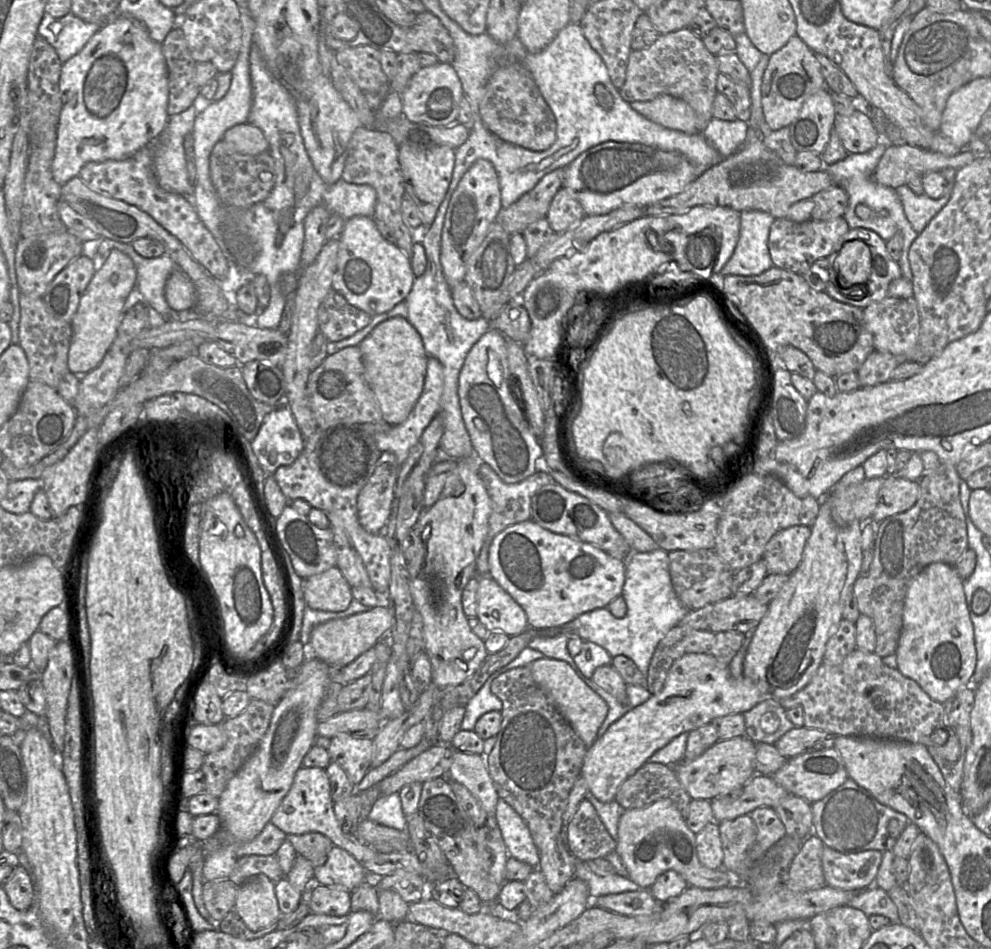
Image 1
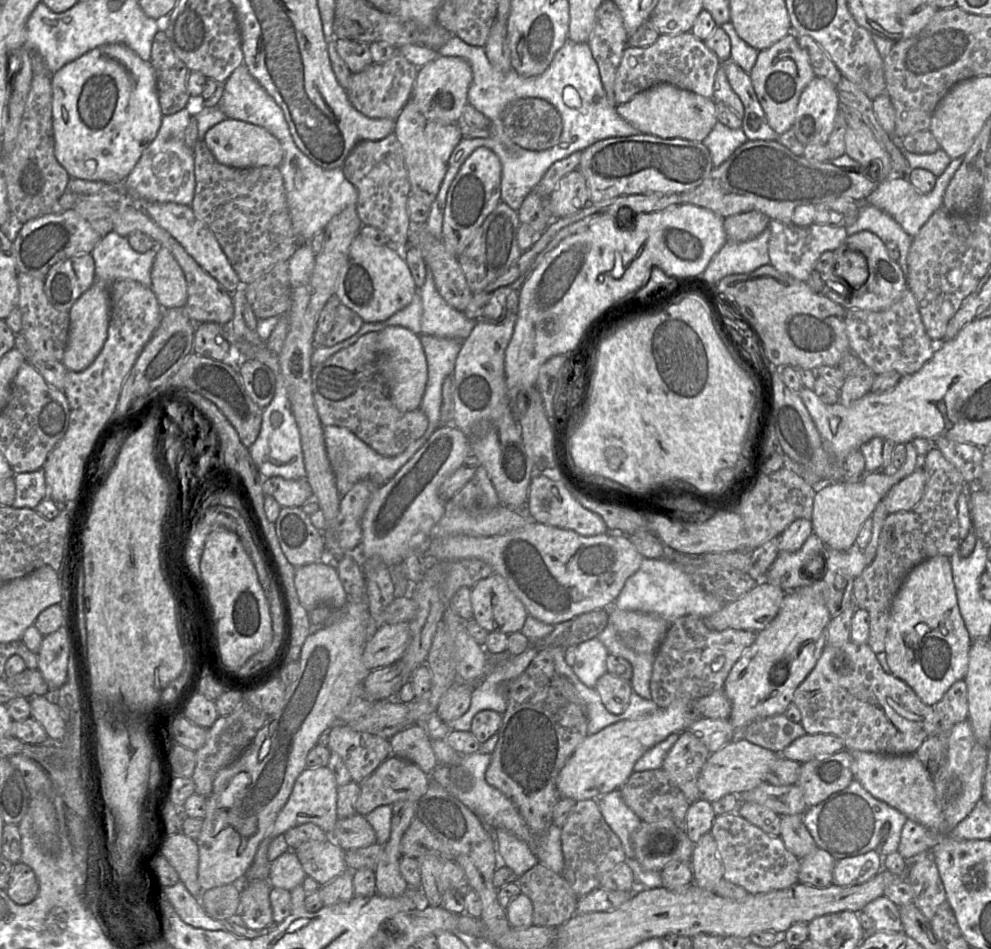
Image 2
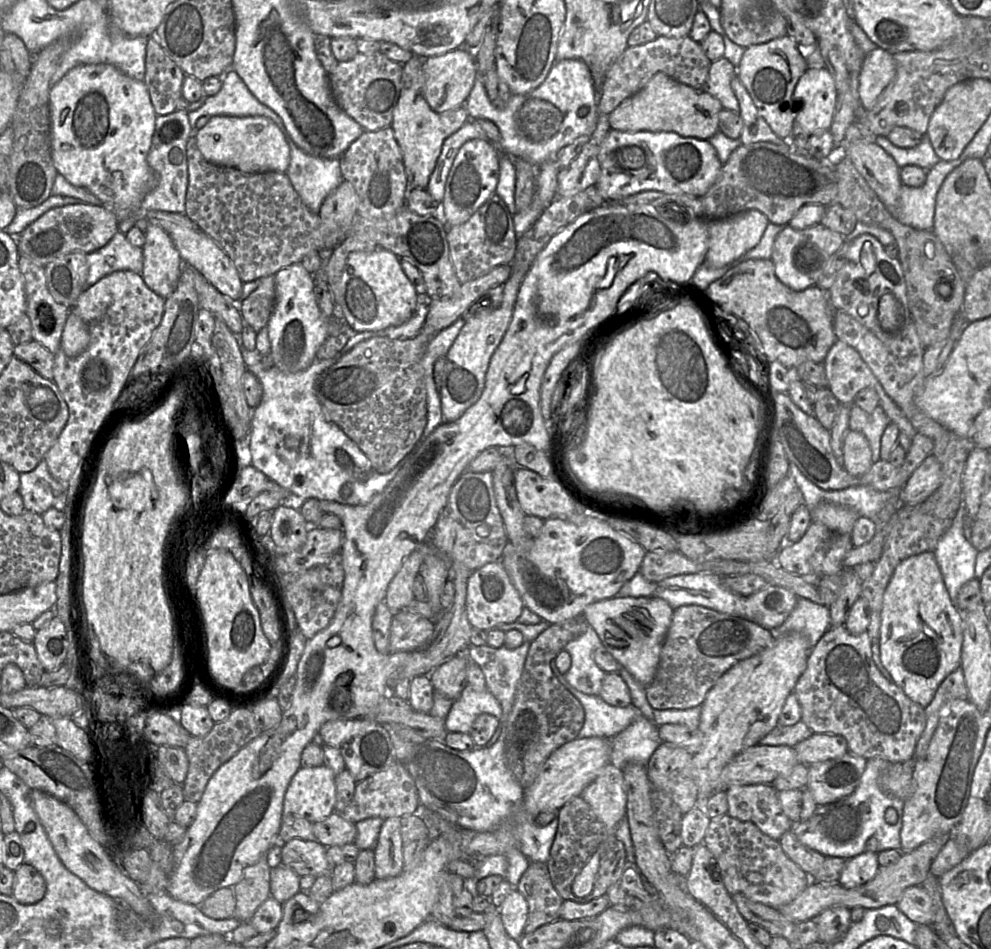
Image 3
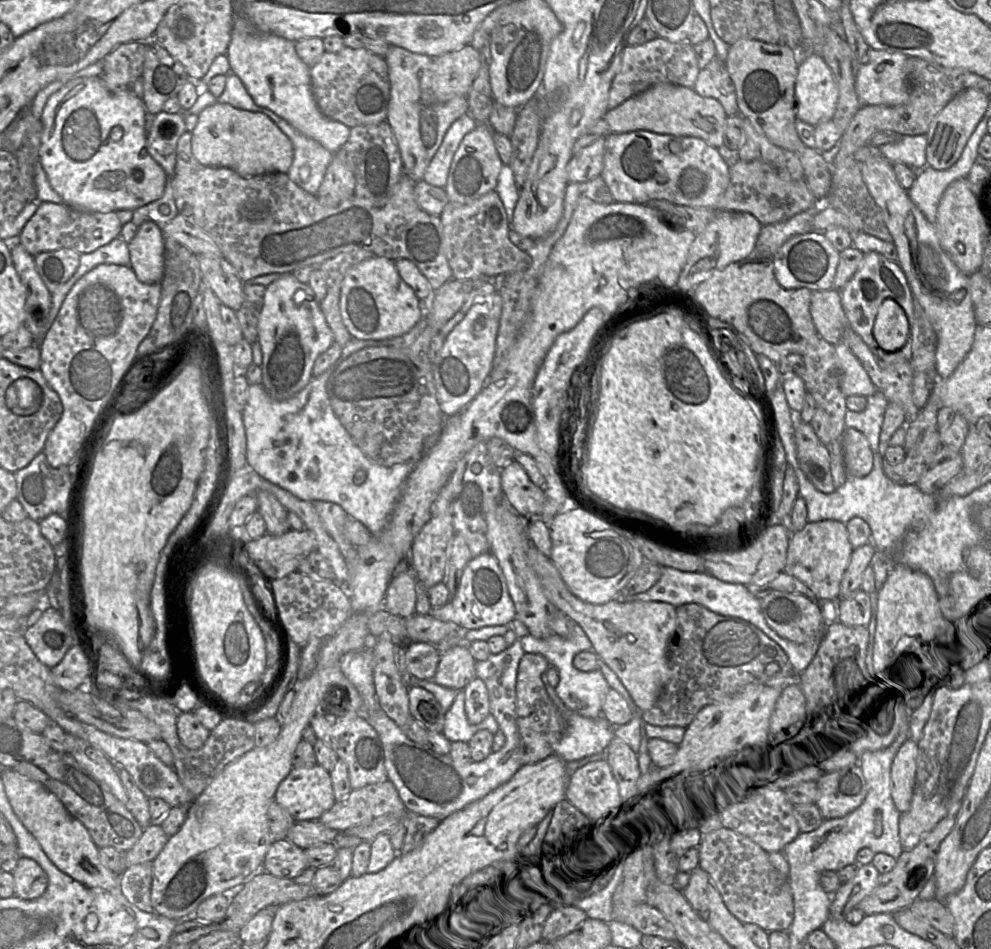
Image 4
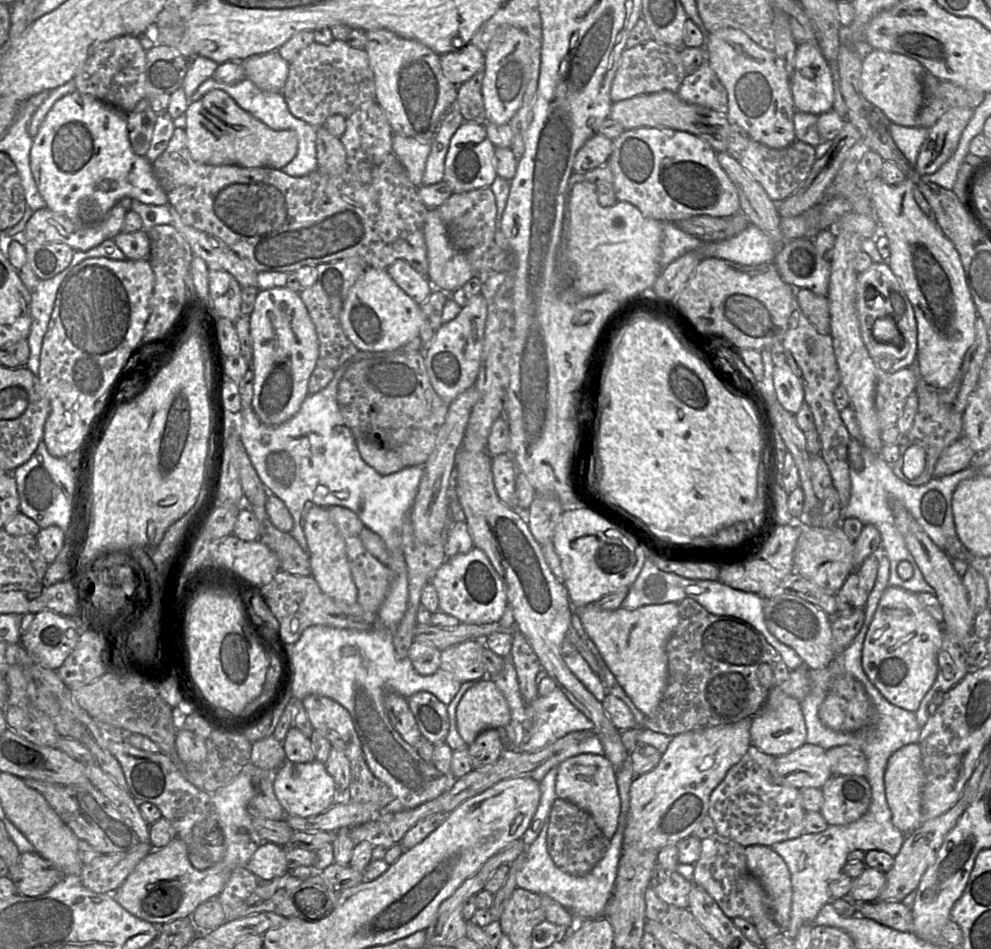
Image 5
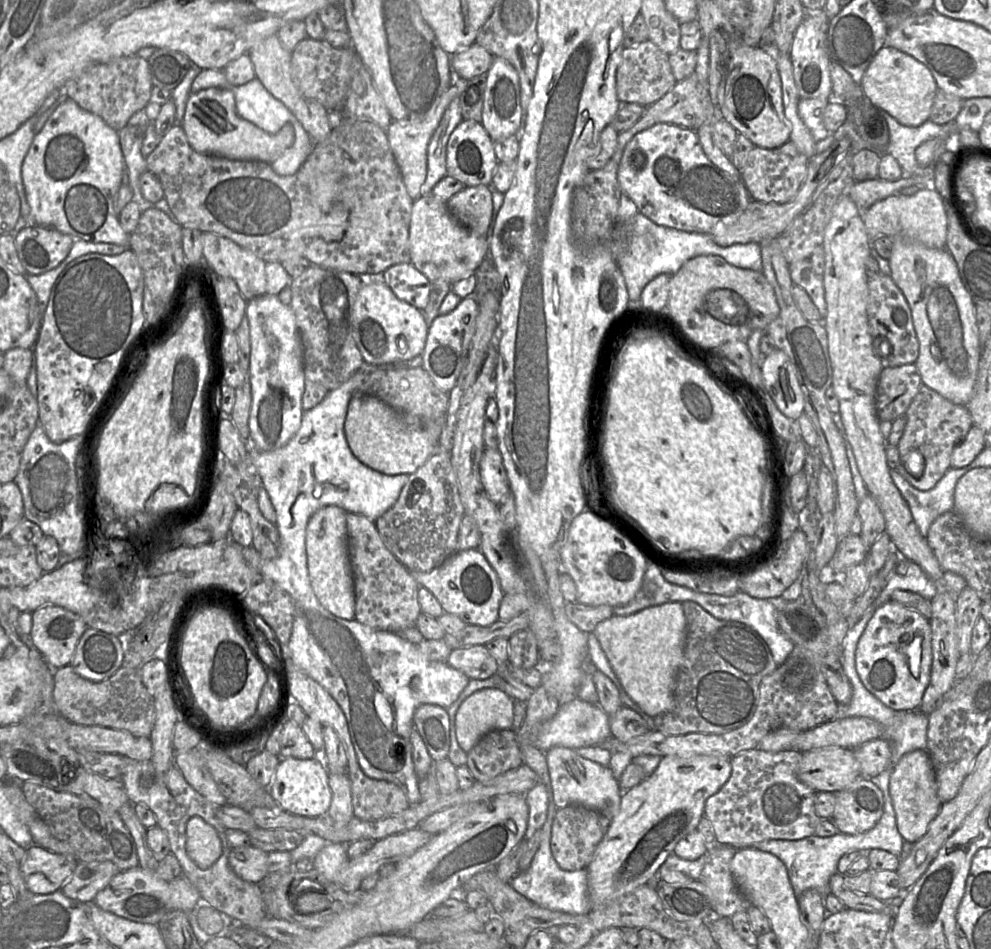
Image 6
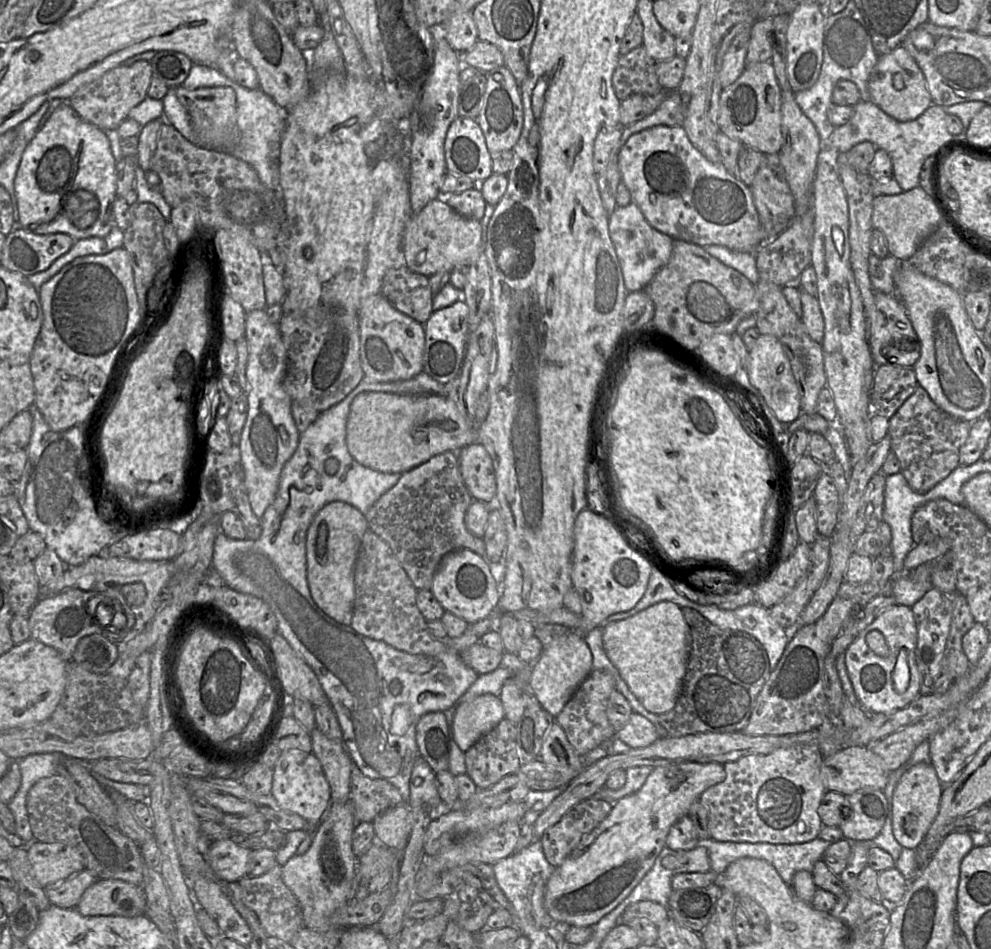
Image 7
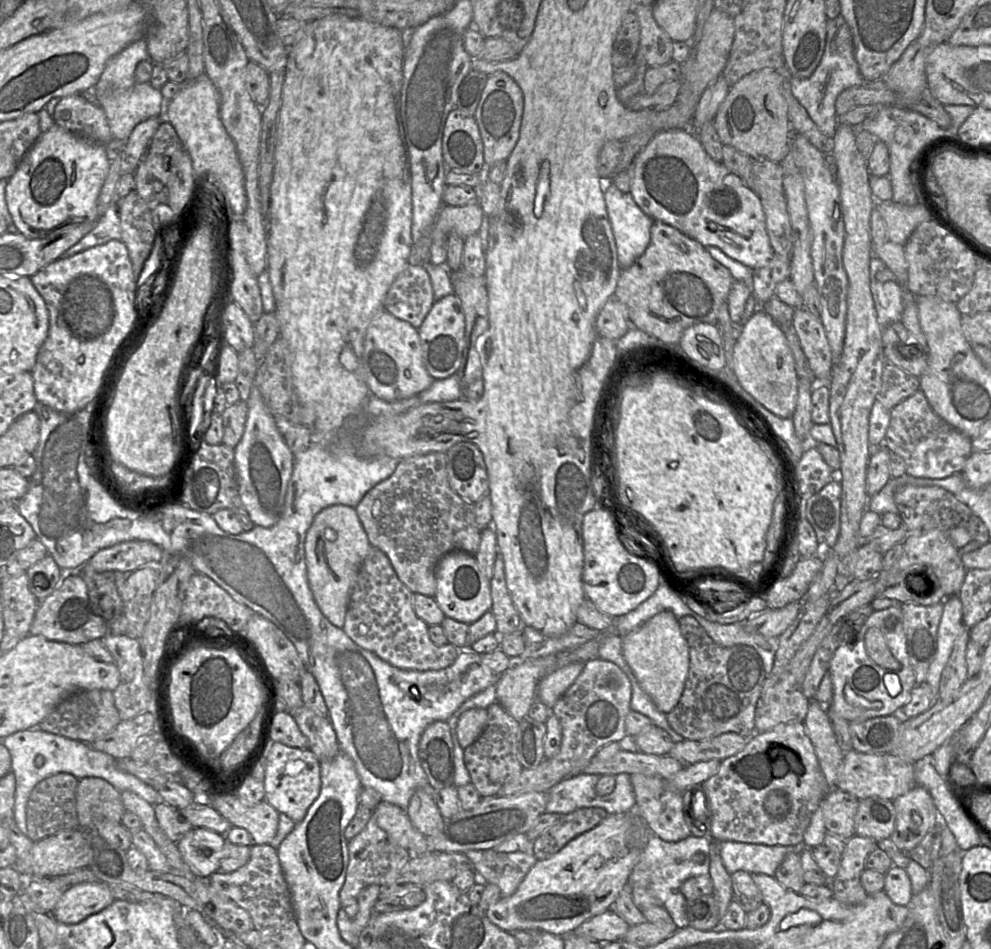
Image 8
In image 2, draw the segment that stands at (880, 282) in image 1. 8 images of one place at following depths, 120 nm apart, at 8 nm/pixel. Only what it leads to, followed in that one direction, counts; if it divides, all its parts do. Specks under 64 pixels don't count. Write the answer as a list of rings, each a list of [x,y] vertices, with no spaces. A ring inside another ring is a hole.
[[[863,230],[847,236],[844,242],[833,251],[834,268],[835,262],[847,250],[859,251],[866,257],[869,270],[868,279],[859,288],[848,287],[849,293],[847,295],[839,293],[832,288],[829,289],[825,285],[824,295],[826,297],[846,310],[859,309],[873,312],[886,310],[901,298],[906,289],[906,281],[902,268],[897,261],[889,257],[884,242],[876,234]]]

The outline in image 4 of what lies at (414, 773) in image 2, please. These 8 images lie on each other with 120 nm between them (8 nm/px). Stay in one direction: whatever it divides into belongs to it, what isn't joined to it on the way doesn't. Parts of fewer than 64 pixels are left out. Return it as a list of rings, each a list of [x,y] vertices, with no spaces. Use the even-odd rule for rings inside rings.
[[[388,779],[352,789],[345,799],[336,801],[318,820],[329,828],[344,832],[381,816],[406,817],[407,814],[396,787]]]

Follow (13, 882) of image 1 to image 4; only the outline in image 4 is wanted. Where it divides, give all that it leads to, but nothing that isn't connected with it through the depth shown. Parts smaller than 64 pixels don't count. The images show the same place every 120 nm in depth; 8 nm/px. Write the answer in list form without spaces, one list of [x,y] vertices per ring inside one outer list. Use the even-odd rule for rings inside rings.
[[[21,856],[12,872],[15,894],[24,900],[39,898],[48,887],[48,877],[41,866],[31,858]]]

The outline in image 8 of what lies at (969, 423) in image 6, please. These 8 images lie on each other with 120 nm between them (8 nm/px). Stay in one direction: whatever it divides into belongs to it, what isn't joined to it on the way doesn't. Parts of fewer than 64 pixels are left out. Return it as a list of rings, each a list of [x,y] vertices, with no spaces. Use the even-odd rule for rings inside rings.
[[[921,390],[892,408],[889,416],[883,446],[904,460],[907,475],[916,478],[944,479],[961,473],[972,453],[972,438],[940,418],[932,410]]]

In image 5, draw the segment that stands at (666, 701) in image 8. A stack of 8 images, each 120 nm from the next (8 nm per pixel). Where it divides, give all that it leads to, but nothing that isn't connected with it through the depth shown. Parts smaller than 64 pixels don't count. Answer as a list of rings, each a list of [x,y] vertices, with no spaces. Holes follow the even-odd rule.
[[[678,603],[644,605],[634,610],[622,607],[602,610],[596,605],[574,609],[585,632],[625,693],[642,713],[648,715],[653,712],[667,686],[666,644],[679,623]]]

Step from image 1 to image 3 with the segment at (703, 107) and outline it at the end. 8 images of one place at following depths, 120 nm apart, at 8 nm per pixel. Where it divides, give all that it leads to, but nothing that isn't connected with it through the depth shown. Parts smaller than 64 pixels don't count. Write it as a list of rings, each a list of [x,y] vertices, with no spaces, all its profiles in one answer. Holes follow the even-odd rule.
[[[657,36],[653,41],[628,46],[616,59],[606,74],[601,85],[598,98],[599,115],[609,115],[625,99],[635,95],[659,72],[662,72],[673,80],[690,86],[696,90],[702,90],[705,84],[712,62],[704,53],[701,43],[688,36],[672,38]]]

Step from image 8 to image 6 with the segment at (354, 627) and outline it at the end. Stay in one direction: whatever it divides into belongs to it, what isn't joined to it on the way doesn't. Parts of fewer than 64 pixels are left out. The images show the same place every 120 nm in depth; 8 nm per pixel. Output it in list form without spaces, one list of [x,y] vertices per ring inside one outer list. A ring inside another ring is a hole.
[[[347,512],[347,548],[355,591],[355,619],[375,630],[398,633],[416,626],[420,615],[419,585],[409,570],[387,549],[375,523]]]

